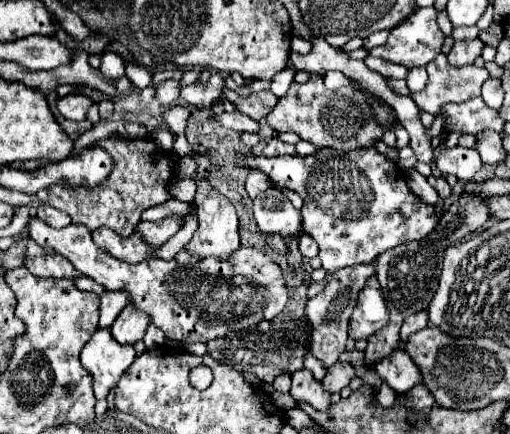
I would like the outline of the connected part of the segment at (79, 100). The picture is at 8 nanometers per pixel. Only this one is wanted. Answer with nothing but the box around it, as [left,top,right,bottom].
[57,93,93,121]

